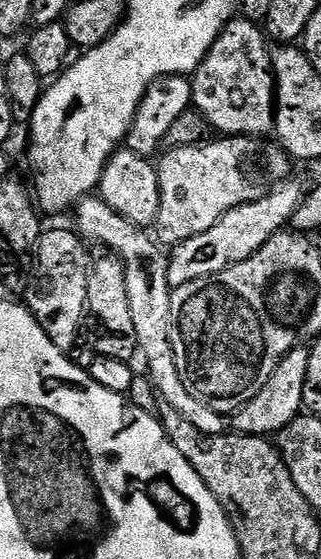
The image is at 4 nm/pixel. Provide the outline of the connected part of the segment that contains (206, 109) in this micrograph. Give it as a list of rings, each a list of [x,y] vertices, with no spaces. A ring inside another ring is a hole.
[[[234,17],[219,33],[219,37],[205,57],[197,67],[196,71],[192,72],[191,82],[193,84],[193,101],[192,106],[195,108],[198,115],[205,120],[210,128],[217,130],[216,134],[221,137],[232,137],[234,135],[248,135],[250,137],[265,137],[274,130],[275,127],[275,84],[273,82],[273,60],[271,58],[271,47],[267,42],[267,36],[260,26],[252,23],[251,20],[244,17]]]

